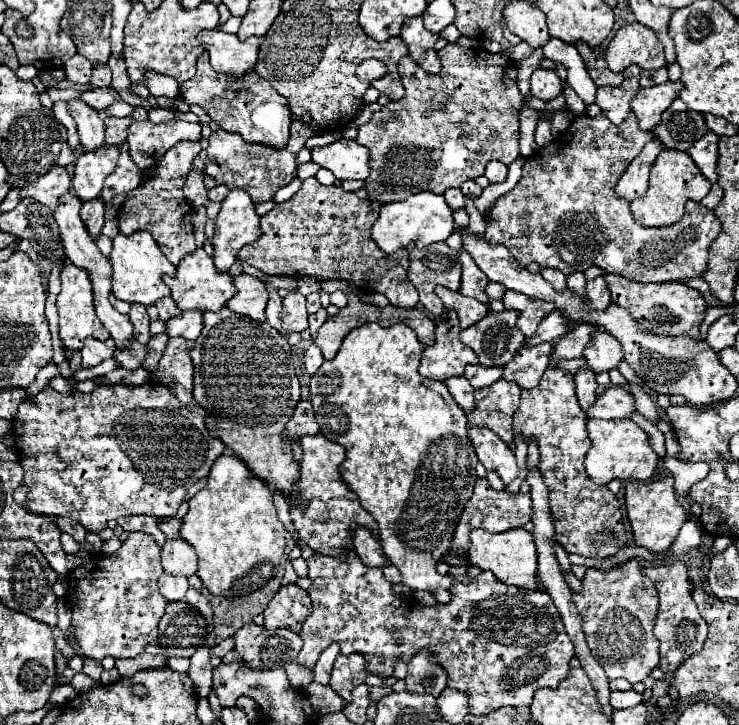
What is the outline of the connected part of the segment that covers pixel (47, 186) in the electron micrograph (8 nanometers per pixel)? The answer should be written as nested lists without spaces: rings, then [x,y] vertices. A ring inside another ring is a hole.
[[[53,168],[45,176],[37,180],[23,180],[17,176],[9,176],[9,184],[21,186],[21,198],[29,196],[37,202],[49,206],[51,210],[57,206],[57,200],[61,194],[65,194],[71,188],[71,176],[65,168]]]

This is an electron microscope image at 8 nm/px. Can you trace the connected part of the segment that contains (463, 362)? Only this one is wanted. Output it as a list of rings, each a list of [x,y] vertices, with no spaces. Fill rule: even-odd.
[[[447,312],[445,318],[437,320],[435,344],[423,350],[419,372],[433,380],[447,380],[451,376],[461,376],[467,364],[477,364],[477,354],[461,344],[459,340],[459,320],[457,312]]]

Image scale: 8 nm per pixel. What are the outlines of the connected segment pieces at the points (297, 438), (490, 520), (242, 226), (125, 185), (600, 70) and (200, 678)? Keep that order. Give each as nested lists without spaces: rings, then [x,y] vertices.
[[[301,400],[289,420],[289,426],[287,426],[287,434],[291,436],[293,440],[293,458],[295,462],[301,462],[301,438],[307,436],[307,434],[317,434],[319,432],[319,424],[315,422],[315,416],[313,416],[313,408],[311,408],[311,402],[309,400]]]
[[[479,480],[473,488],[473,496],[469,498],[463,514],[461,514],[461,520],[457,522],[457,528],[455,528],[455,534],[453,534],[453,546],[449,548],[449,552],[441,558],[441,562],[449,564],[449,566],[471,566],[467,556],[455,556],[453,552],[455,550],[467,550],[469,548],[469,532],[473,528],[483,528],[483,530],[491,530],[491,532],[503,532],[503,530],[509,530],[509,528],[519,528],[519,526],[525,526],[527,522],[531,520],[531,498],[529,494],[507,494],[503,490],[493,490],[485,480]]]
[[[235,188],[221,202],[221,212],[215,220],[215,238],[211,240],[215,254],[215,268],[225,272],[237,258],[237,252],[259,238],[259,214],[251,196],[241,188]]]
[[[123,142],[119,148],[121,148],[121,156],[119,156],[117,168],[107,176],[103,192],[101,192],[101,198],[107,204],[111,204],[111,200],[115,196],[131,192],[131,190],[135,190],[141,184],[141,170],[133,164],[133,160],[129,156],[127,142]]]
[[[579,40],[579,42],[575,44],[575,48],[579,50],[581,58],[585,60],[585,66],[587,66],[587,70],[589,70],[589,76],[593,78],[593,82],[595,82],[597,86],[619,86],[619,84],[623,82],[623,74],[613,74],[613,72],[607,68],[605,60],[603,60],[593,48],[589,48],[589,44],[585,44],[585,42]]]
[[[209,630],[209,636],[205,638],[205,646],[191,656],[191,666],[189,666],[189,676],[193,680],[193,686],[195,686],[197,694],[203,698],[207,698],[209,690],[211,690],[211,670],[213,670],[209,664],[211,646],[215,646],[213,630]]]

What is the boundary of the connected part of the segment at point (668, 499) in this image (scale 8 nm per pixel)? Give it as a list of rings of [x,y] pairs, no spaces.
[[[673,476],[653,482],[629,482],[625,486],[625,500],[627,500],[627,516],[635,534],[635,542],[639,546],[649,548],[651,552],[667,550],[673,544],[675,536],[679,534],[679,528],[687,520],[687,510],[679,504],[673,490]]]

